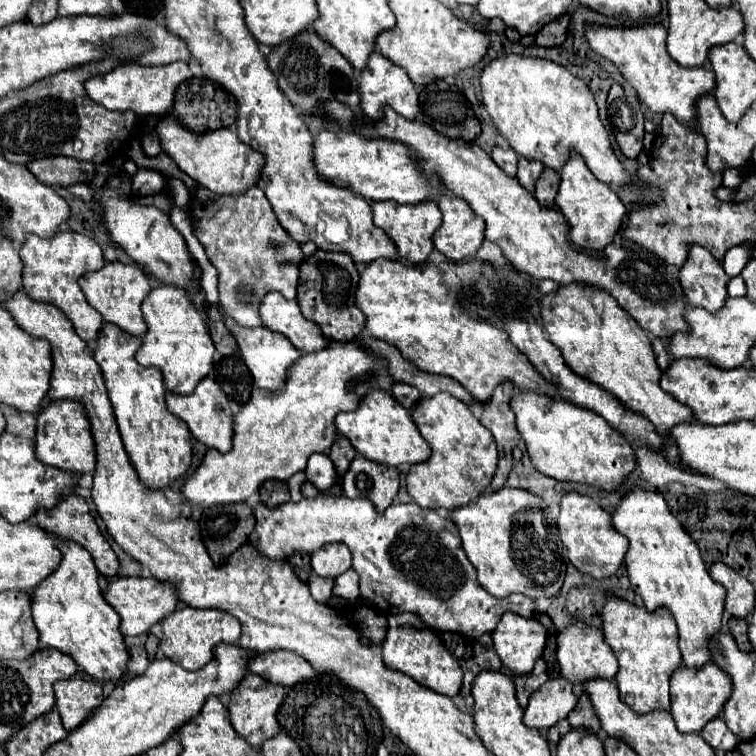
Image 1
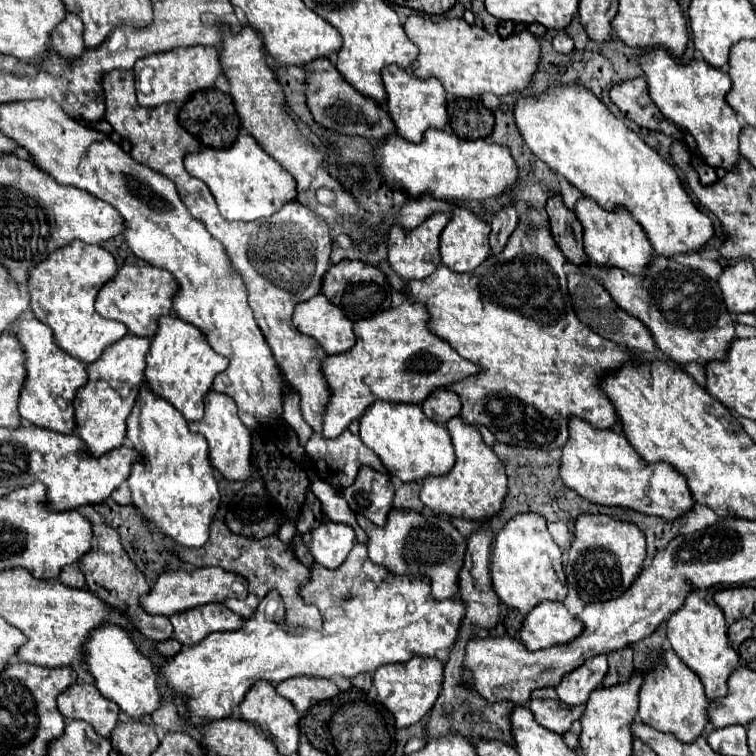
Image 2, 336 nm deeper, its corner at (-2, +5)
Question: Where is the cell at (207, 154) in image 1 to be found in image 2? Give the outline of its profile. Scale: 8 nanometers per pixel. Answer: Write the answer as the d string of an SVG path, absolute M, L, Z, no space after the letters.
M241 134L237 136L235 144L225 150L203 148L195 154L187 154L185 166L191 176L203 180L209 186L219 212L229 222L251 222L259 218L269 218L271 214L279 212L283 204L297 198L293 176L277 160L273 160L253 136Z

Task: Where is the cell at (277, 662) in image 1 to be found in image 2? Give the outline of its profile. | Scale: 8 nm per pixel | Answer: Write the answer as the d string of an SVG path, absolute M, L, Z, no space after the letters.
M289 678L287 682L279 682L275 688L283 698L293 702L301 716L321 700L329 700L339 694L339 686L333 680L323 678Z

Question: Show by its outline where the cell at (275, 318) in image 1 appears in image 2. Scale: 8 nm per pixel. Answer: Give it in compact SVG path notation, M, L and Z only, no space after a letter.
M323 294L301 302L295 308L293 324L299 332L313 336L329 356L343 354L355 344L351 320Z

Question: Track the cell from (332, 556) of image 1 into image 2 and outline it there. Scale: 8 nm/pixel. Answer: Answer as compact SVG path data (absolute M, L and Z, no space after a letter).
M325 522L311 532L311 554L315 562L337 568L349 554L355 544L355 532L349 524Z

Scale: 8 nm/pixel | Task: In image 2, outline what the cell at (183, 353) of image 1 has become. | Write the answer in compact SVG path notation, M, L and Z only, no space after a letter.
M173 316L159 318L159 330L147 352L145 380L151 392L173 404L185 416L185 420L195 422L203 418L203 398L211 390L215 374L223 372L227 366L227 358L207 348L203 334L199 334L195 326L187 326L187 322L179 322L179 318Z

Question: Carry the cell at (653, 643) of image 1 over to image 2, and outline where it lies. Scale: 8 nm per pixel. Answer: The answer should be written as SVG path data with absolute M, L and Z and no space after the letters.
M661 650L661 654L665 658L665 666L645 674L645 682L639 692L639 718L643 724L659 732L669 732L681 742L689 744L695 738L699 738L705 726L709 724L709 700L705 696L703 684L699 682L699 676L687 666L683 666L683 662L679 662L673 650Z

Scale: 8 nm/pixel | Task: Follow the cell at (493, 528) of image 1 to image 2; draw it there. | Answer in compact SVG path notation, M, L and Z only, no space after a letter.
M517 514L511 518L493 542L493 562L491 562L493 590L509 608L527 614L533 606L543 600L563 602L567 596L567 578L563 572L561 550L553 542L547 522L539 514Z

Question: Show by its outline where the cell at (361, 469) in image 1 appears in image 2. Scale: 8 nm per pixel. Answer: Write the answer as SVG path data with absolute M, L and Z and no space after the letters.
M363 466L357 480L349 486L349 490L343 490L341 494L355 514L363 514L375 526L383 526L393 506L395 490L385 474Z

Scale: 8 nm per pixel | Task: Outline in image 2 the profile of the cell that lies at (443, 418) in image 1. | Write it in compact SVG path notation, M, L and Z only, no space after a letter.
M459 416L447 422L447 430L451 434L457 462L453 470L445 476L429 476L423 480L421 502L435 510L437 514L465 518L473 522L489 520L501 512L503 500L507 496L507 474L501 460L493 454L489 446L483 444L479 430L473 424L465 424Z

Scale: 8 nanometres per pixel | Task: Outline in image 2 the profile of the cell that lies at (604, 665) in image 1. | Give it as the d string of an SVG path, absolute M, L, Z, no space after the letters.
M595 656L589 658L583 666L575 668L571 674L565 674L555 690L563 704L579 706L587 702L589 694L603 682L605 674L607 674L607 658Z

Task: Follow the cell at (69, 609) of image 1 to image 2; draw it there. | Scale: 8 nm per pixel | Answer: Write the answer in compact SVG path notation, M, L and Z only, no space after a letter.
M99 626L91 632L91 640L85 644L85 662L91 668L95 686L101 694L119 704L119 708L133 720L151 716L161 706L161 692L157 684L157 672L151 662L137 650L131 636L119 626Z

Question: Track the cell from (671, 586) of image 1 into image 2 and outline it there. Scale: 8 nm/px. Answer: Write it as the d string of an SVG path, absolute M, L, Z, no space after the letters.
M697 592L687 596L687 602L669 618L667 622L667 638L675 654L687 664L703 682L705 694L709 700L723 698L727 690L727 678L739 664L737 652L731 648L727 638L727 622L719 606L707 604L699 598Z

